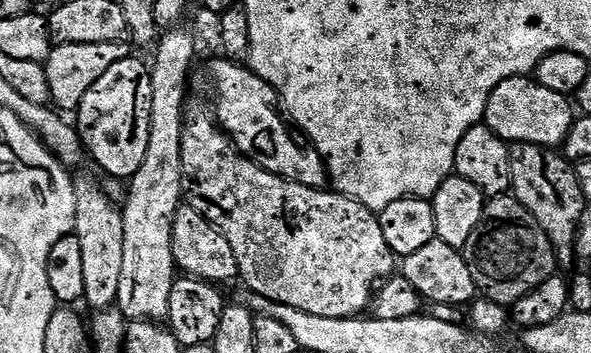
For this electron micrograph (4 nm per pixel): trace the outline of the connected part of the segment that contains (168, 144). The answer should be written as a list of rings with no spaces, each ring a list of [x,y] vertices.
[[[169,27],[160,34],[156,42],[157,62],[151,65],[151,131],[147,139],[147,155],[139,166],[139,171],[128,178],[129,194],[125,197],[125,205],[121,209],[123,219],[123,272],[119,278],[119,295],[116,308],[129,321],[164,322],[169,316],[171,307],[171,287],[179,276],[175,263],[171,231],[175,223],[175,215],[183,205],[183,127],[187,100],[185,92],[189,89],[189,72],[193,69],[193,56],[197,53],[197,45],[193,37],[182,27]]]

